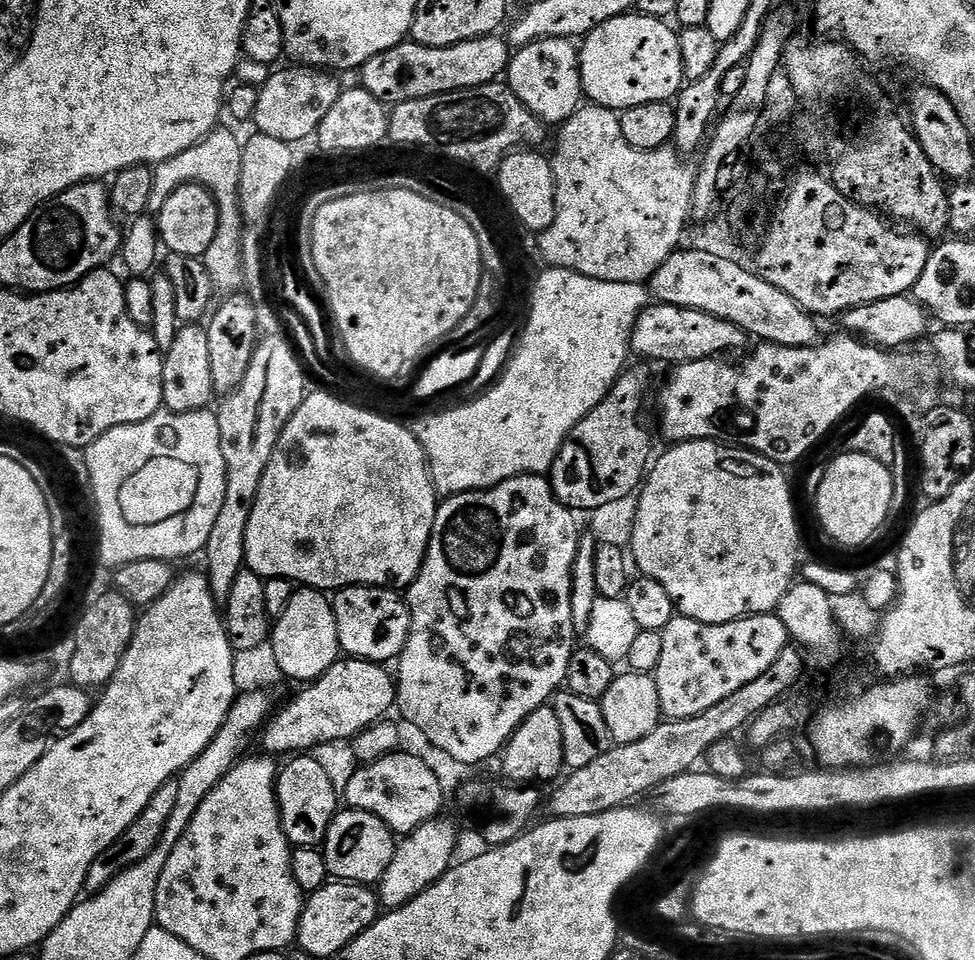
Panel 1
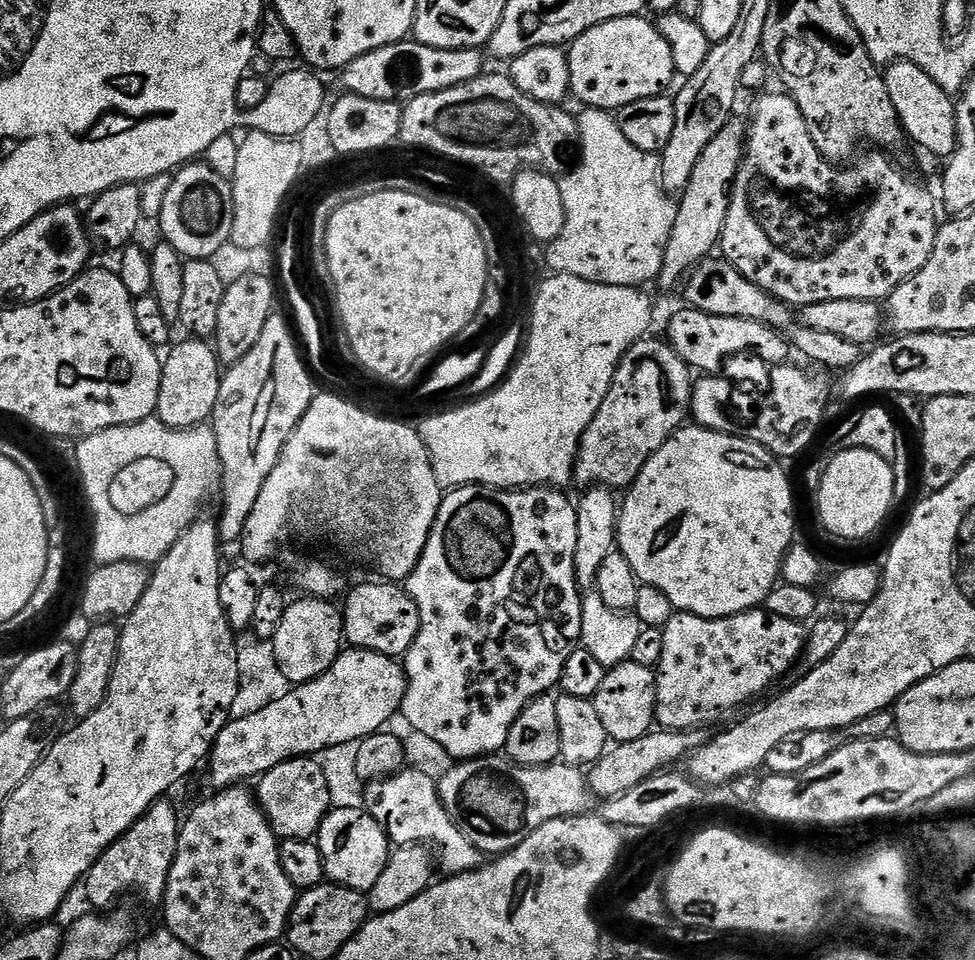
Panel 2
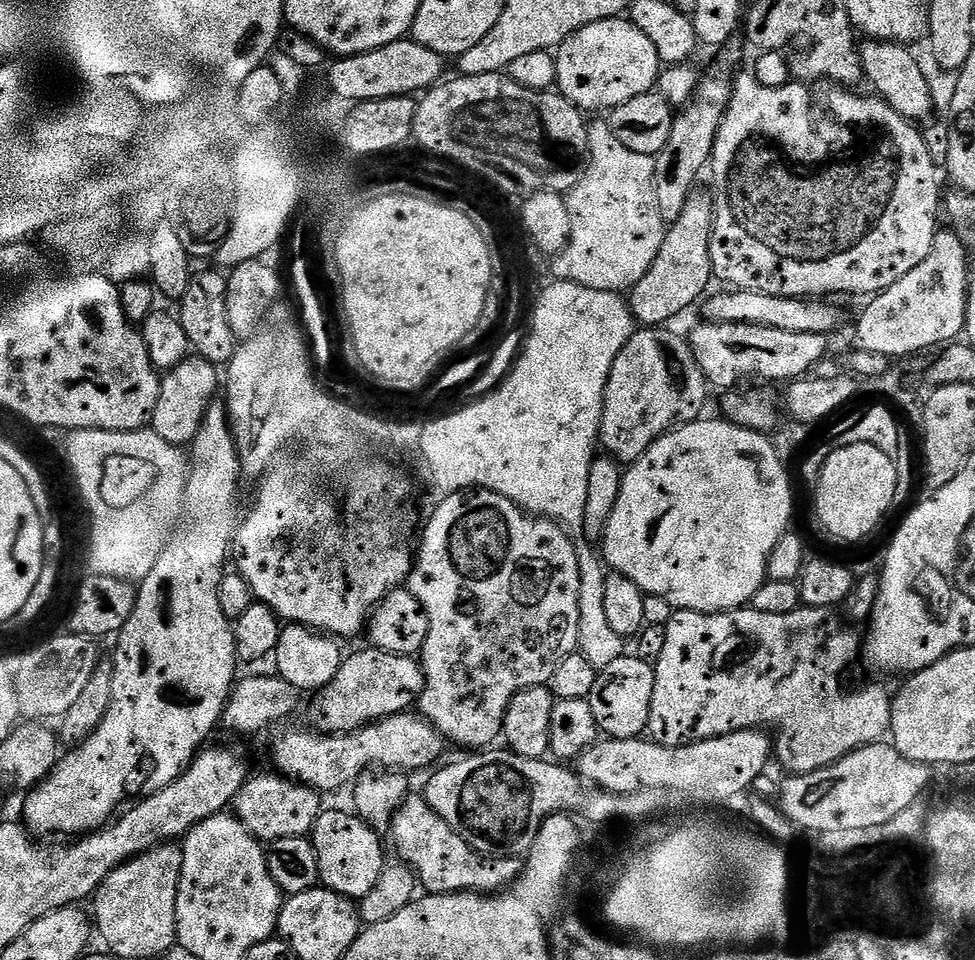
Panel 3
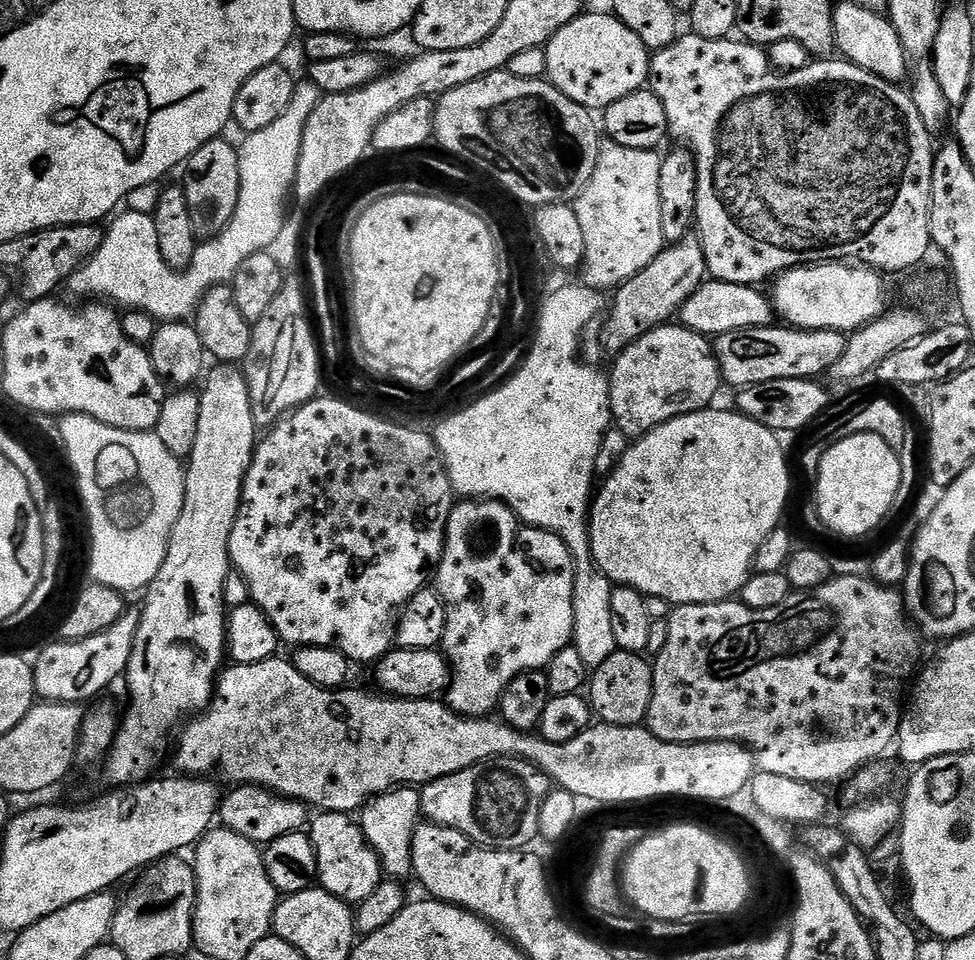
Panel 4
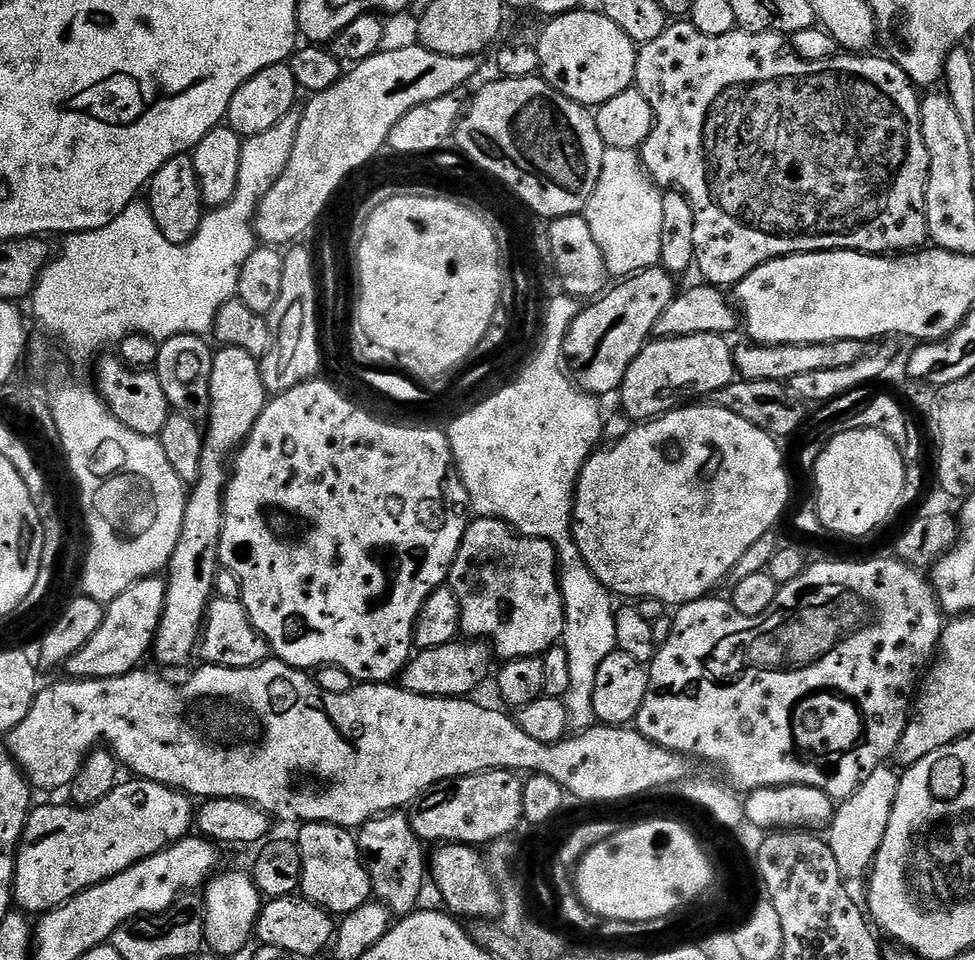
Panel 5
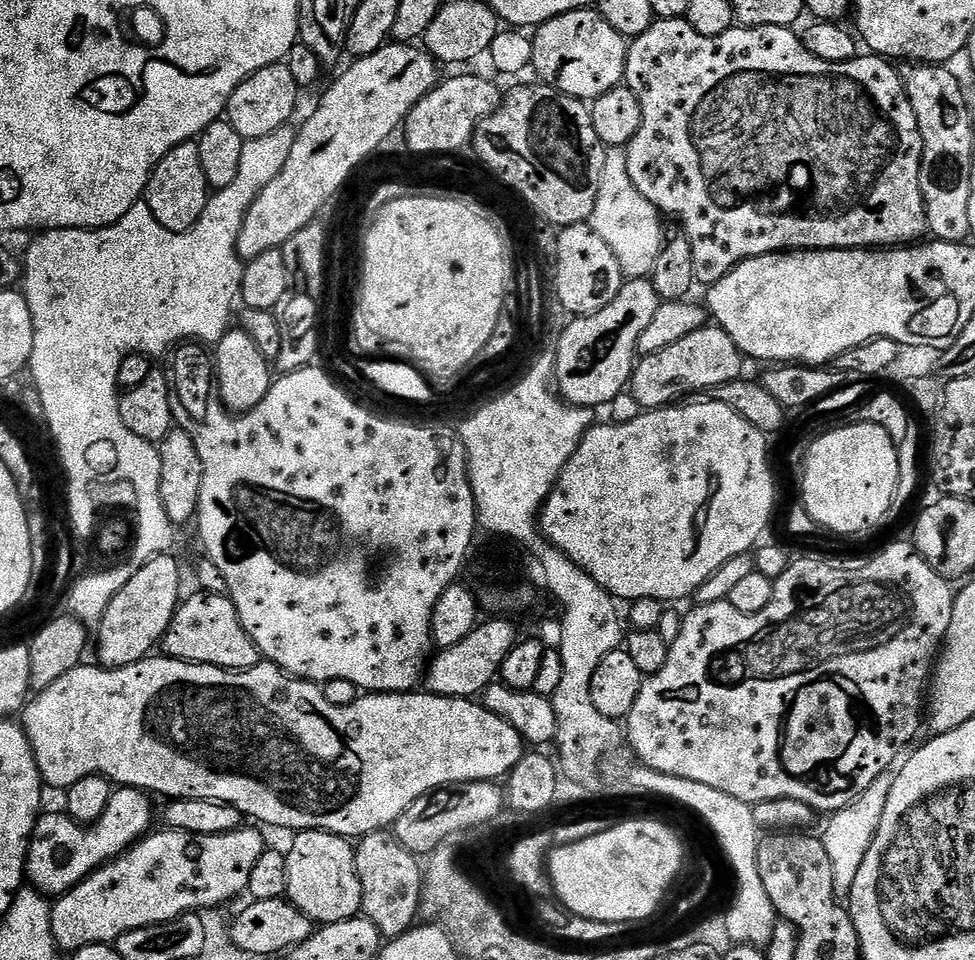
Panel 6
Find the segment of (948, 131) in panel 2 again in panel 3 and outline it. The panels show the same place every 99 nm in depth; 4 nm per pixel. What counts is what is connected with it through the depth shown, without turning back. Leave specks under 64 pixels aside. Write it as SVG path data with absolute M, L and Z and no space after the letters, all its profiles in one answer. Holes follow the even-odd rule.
M865 39L860 44L860 57L864 67L864 80L872 83L875 95L885 100L907 120L921 122L932 112L932 88L922 65L916 61L911 47L893 44L891 40Z

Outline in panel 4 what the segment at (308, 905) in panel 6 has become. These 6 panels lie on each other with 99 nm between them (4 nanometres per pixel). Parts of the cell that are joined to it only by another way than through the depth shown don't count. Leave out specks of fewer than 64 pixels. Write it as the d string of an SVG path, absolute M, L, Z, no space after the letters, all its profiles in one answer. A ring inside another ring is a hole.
M320 812L311 821L310 839L316 855L315 879L334 898L345 900L349 906L359 906L382 882L380 860L366 842L359 823L343 812Z

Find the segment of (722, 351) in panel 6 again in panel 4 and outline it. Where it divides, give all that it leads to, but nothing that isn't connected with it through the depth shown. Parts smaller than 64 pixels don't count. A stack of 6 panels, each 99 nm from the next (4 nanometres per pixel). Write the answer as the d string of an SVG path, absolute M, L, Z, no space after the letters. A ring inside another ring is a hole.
M679 322L650 329L613 360L608 376L612 424L629 438L645 436L675 416L705 411L722 389L713 341Z

